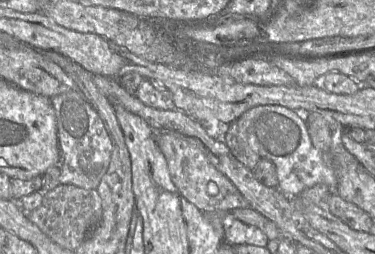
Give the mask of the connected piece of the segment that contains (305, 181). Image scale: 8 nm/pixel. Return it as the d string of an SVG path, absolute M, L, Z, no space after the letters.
M261 105L243 113L236 122L251 149L261 158L274 163L278 178L277 188L285 195L298 196L303 190L318 183L324 183L333 192L336 191L337 178L331 165L331 154L314 147L303 114L280 105Z

